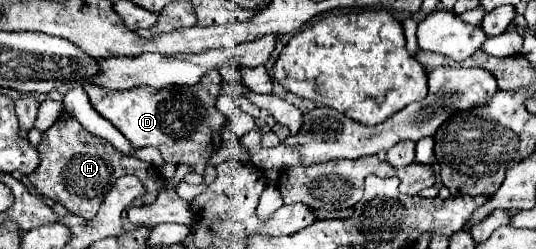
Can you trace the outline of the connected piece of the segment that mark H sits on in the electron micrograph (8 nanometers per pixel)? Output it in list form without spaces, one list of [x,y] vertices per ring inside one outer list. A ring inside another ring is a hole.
[[[61,115],[59,121],[43,133],[43,141],[37,145],[37,149],[41,153],[41,163],[27,177],[31,187],[39,195],[65,205],[71,213],[75,213],[83,219],[95,217],[105,195],[109,193],[113,183],[123,175],[137,175],[143,181],[143,185],[147,185],[147,193],[141,199],[143,205],[153,203],[159,195],[161,183],[159,183],[159,179],[155,175],[155,167],[151,163],[123,155],[105,139],[99,139],[99,137],[87,133],[79,125],[79,121],[75,121],[71,115]]]

